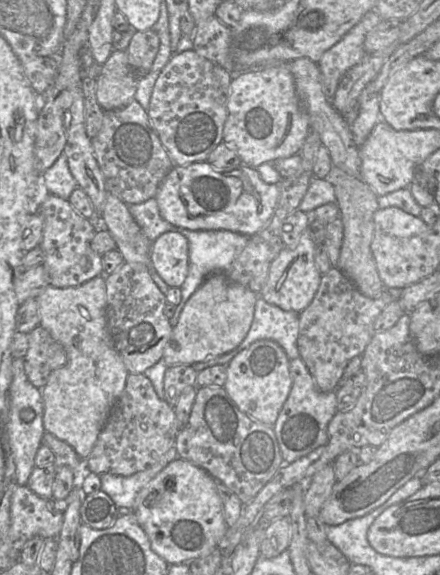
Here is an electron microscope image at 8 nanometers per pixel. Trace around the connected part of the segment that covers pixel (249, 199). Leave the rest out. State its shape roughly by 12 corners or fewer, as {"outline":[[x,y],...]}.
{"outline":[[174,165],[155,199],[192,231],[251,237],[279,186],[257,168]]}

